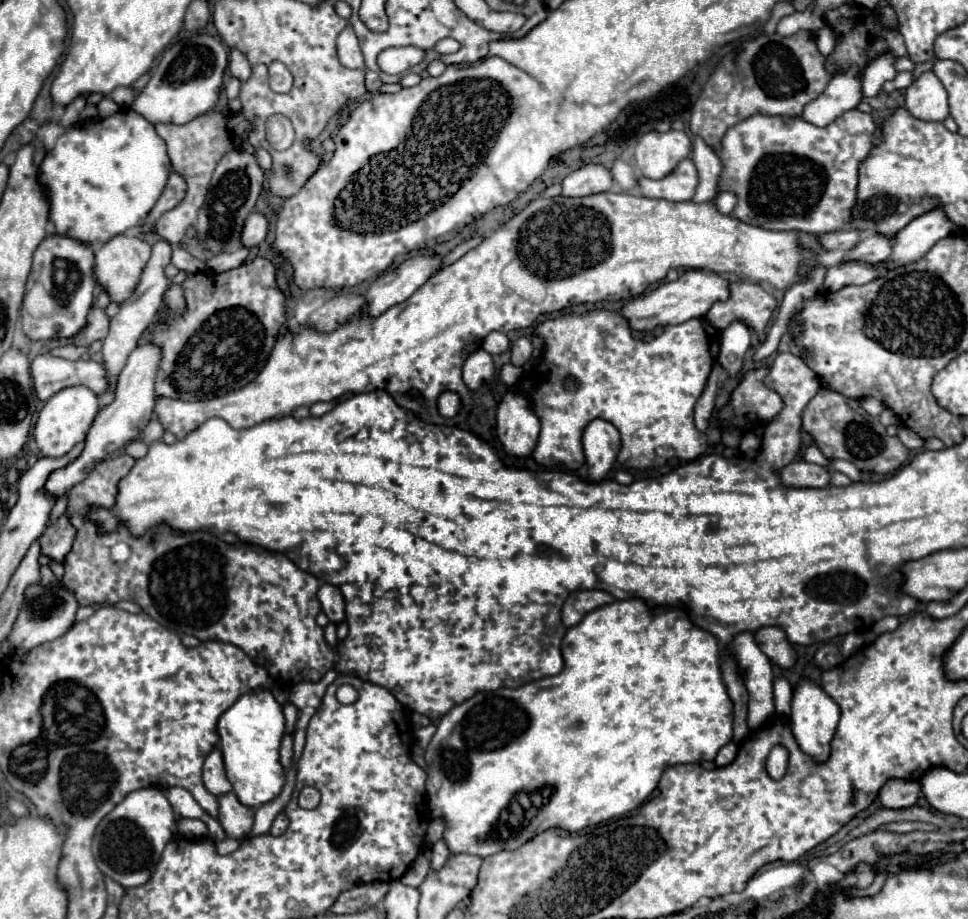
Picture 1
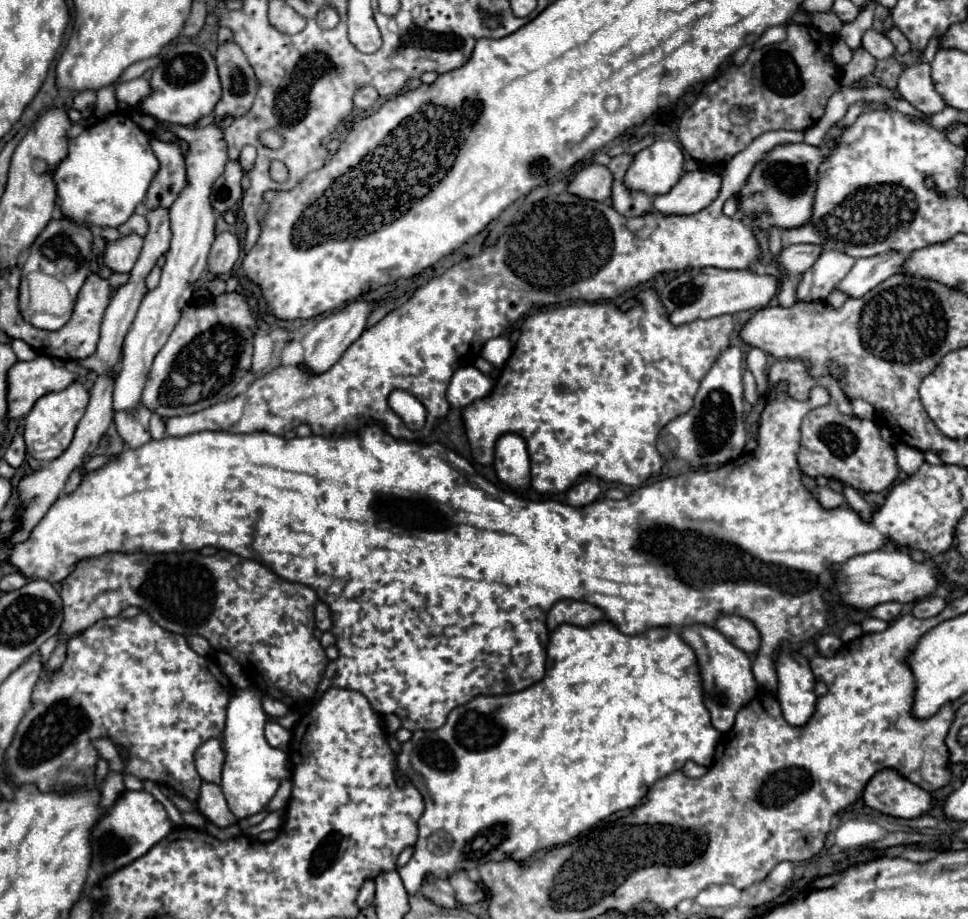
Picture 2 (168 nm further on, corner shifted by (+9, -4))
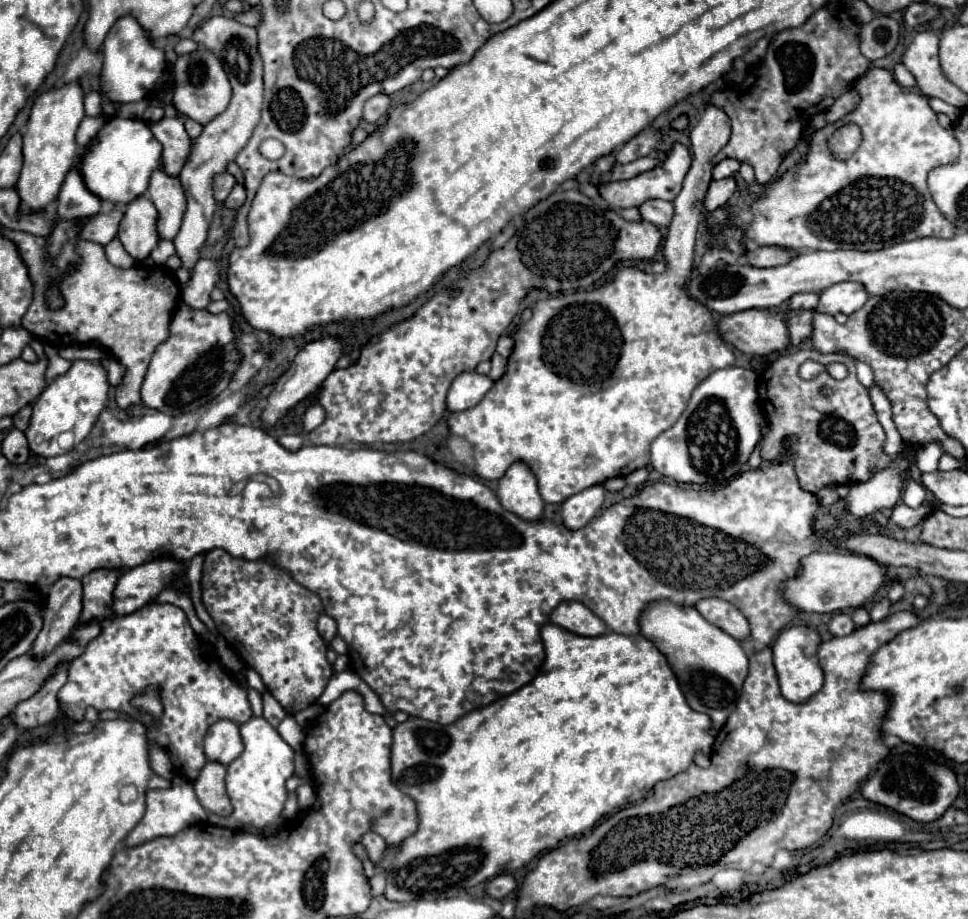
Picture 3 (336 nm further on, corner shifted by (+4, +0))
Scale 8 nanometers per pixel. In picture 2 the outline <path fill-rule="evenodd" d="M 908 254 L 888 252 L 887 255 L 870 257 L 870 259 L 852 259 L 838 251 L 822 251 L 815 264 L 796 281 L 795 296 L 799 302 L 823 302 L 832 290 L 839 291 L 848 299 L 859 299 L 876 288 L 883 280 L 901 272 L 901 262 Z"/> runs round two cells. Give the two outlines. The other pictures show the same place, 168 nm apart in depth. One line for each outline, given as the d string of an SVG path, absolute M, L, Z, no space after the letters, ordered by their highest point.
M822 251L815 264L796 281L799 302L823 302L836 290L836 284L848 274L856 259L838 251Z
M888 252L887 255L856 259L855 265L843 280L836 284L836 291L848 299L859 299L876 288L883 280L901 272L901 262L908 254Z

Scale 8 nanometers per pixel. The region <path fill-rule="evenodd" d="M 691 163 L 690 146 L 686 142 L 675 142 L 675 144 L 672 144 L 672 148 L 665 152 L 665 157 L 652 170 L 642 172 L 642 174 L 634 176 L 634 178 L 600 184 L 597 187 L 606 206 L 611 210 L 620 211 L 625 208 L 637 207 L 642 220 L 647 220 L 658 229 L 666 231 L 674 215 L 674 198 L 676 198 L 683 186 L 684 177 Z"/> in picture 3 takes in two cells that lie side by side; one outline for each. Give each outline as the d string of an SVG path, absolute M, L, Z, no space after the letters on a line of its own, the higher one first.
M675 142L672 148L665 152L665 157L652 170L642 172L634 178L618 180L616 182L609 182L598 185L600 194L605 201L607 207L611 210L623 210L630 207L637 207L650 199L661 199L674 201L676 195L684 183L684 177L688 172L692 163L691 149L686 142Z
M650 199L637 208L642 220L647 220L662 231L668 229L674 215L673 201L669 200Z

